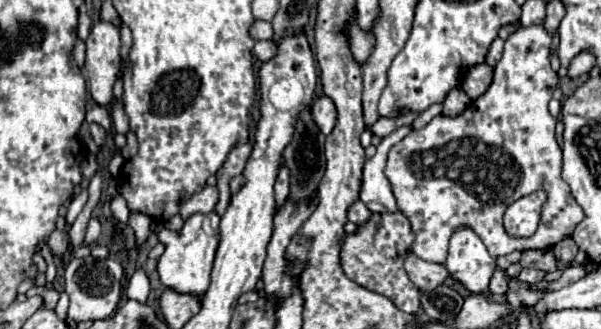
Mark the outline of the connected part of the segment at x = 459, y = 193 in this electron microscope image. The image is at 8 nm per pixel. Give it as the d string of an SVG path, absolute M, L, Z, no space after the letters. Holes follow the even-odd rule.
M544 25L518 27L504 47L502 59L494 67L494 81L484 95L474 99L468 109L456 117L436 115L422 129L414 129L398 145L390 149L386 163L386 177L390 177L392 193L398 201L398 209L410 217L412 231L416 233L412 253L424 261L444 263L448 253L448 239L458 225L472 227L492 257L508 255L512 251L548 249L562 237L570 235L574 227L584 219L582 207L570 195L570 187L562 181L562 149L556 143L554 127L556 119L548 111L548 101L560 83L558 73L550 67L552 35ZM534 191L546 191L546 203L542 207L542 219L534 237L514 239L508 237L502 227L502 215L510 203L522 195Z

